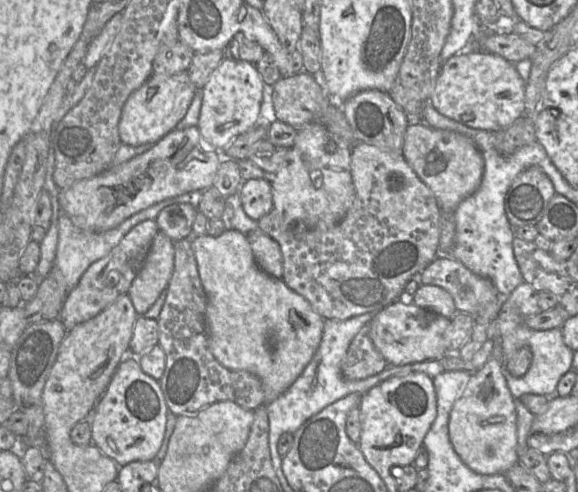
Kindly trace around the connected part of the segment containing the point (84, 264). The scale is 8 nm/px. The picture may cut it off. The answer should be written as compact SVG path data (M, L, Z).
M196 190L180 196L165 199L130 216L115 228L100 232L85 231L78 228L60 208L58 221L58 244L54 266L62 272L68 291L77 285L82 275L92 263L107 256L134 226L145 220L156 220L161 210L172 204L189 203L197 209L202 198L202 193L203 191Z

